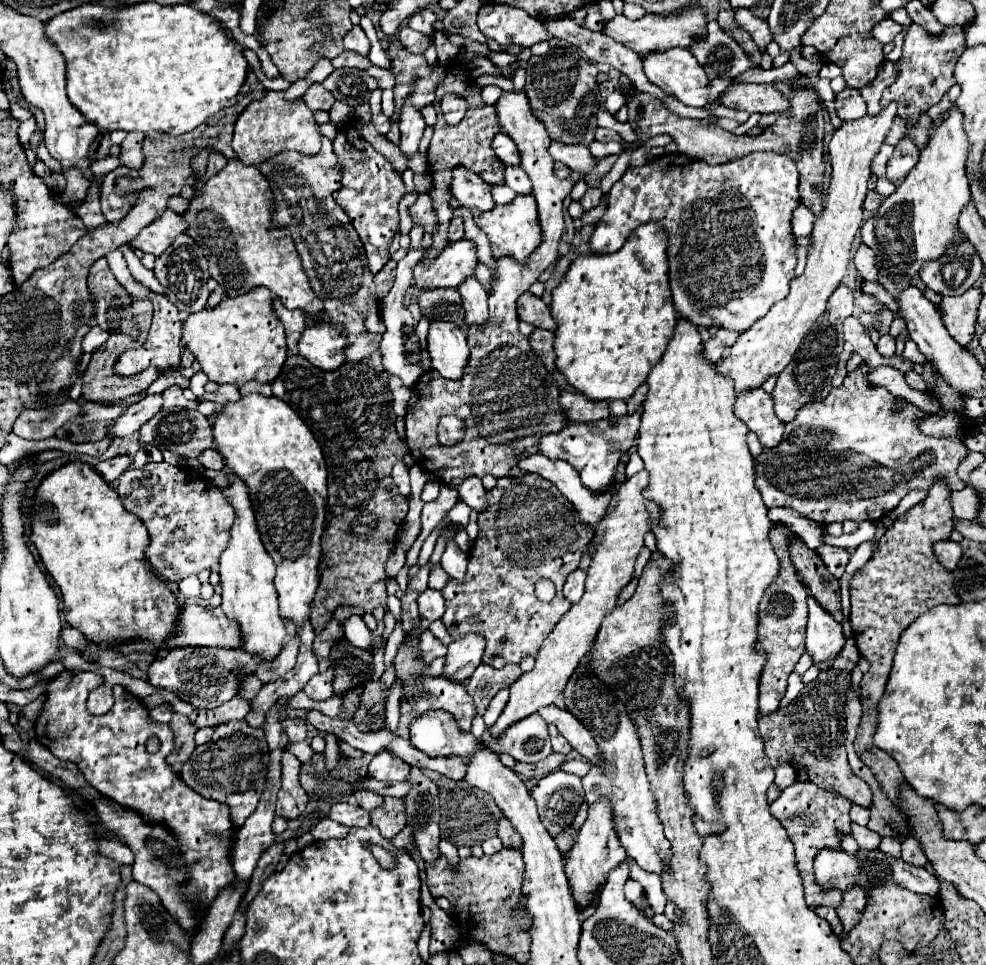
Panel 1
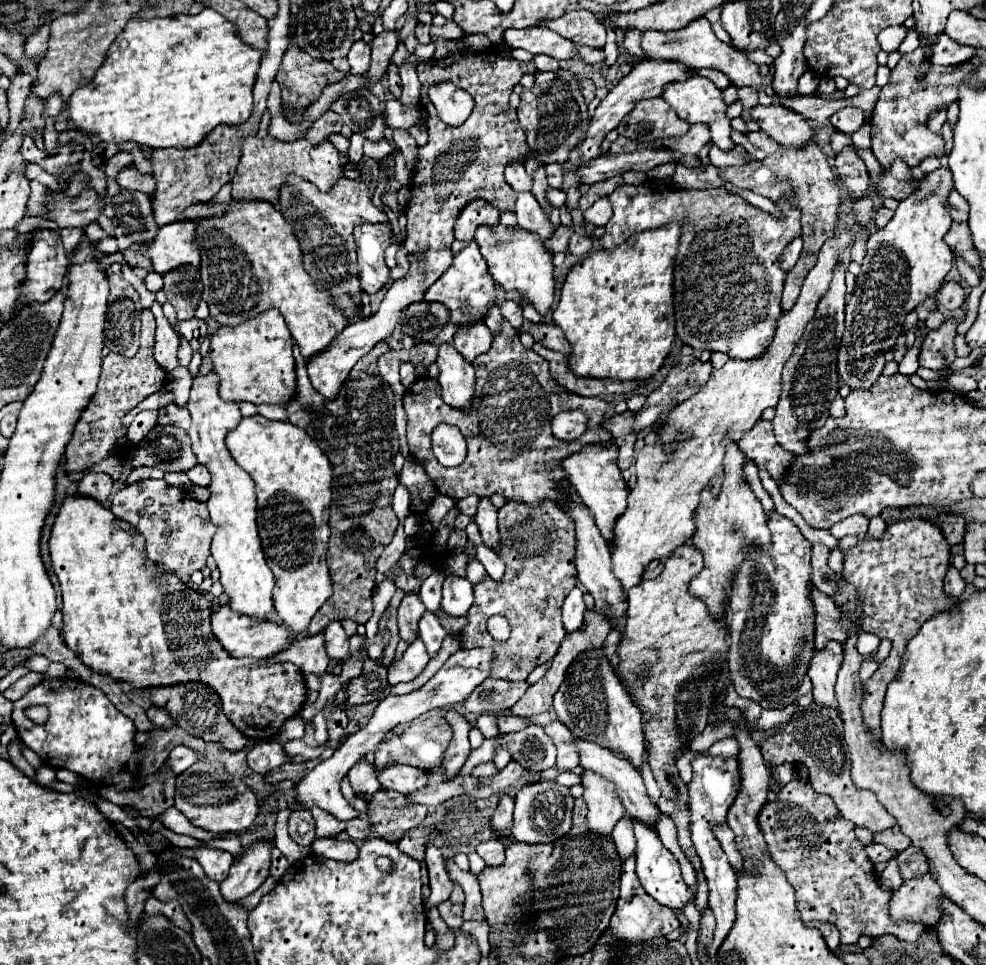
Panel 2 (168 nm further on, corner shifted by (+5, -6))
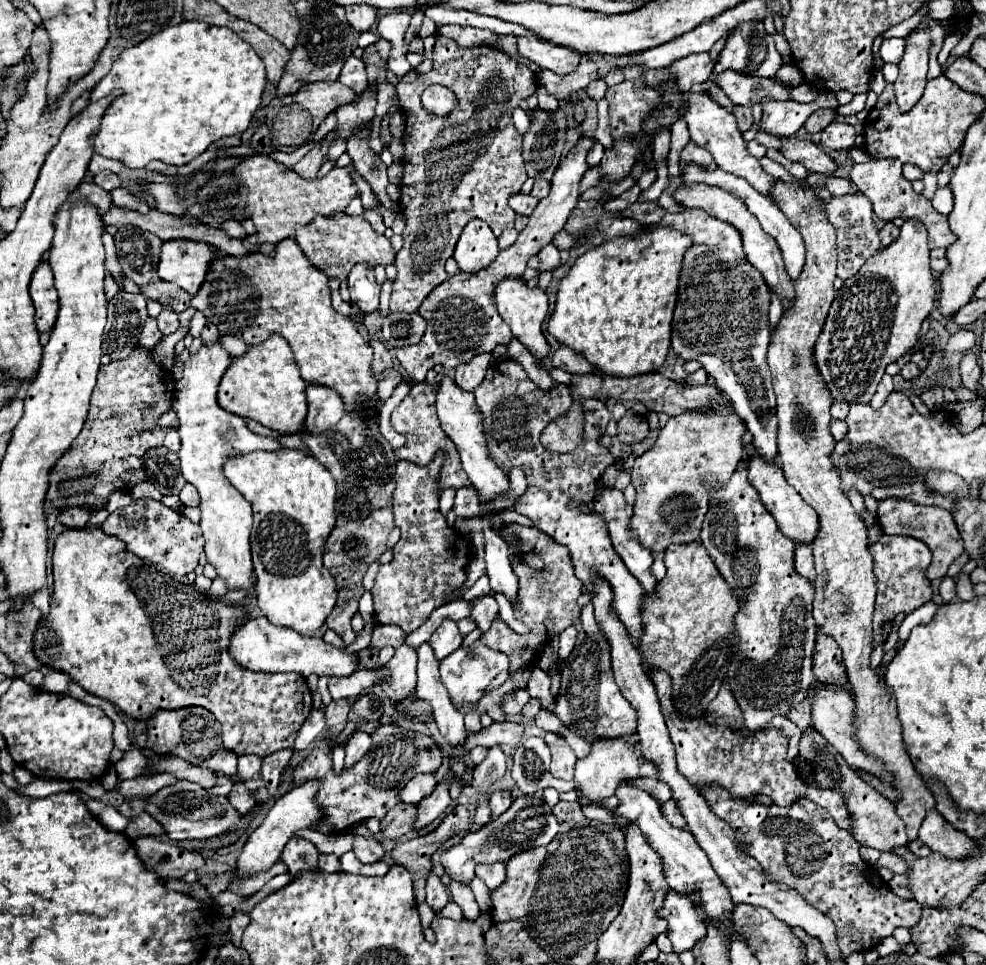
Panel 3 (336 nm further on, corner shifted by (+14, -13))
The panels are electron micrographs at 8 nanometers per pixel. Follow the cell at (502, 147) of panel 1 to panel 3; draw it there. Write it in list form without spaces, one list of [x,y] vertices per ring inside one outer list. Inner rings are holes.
[[[514,193],[508,201],[510,201],[510,207],[516,209],[518,215],[530,215],[538,203],[534,195],[524,195],[524,193]]]

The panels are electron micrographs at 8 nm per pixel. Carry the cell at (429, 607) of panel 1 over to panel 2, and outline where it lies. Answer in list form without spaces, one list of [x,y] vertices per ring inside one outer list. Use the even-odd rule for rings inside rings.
[[[425,612],[423,618],[419,620],[419,638],[423,640],[423,644],[427,646],[427,654],[431,658],[437,656],[437,652],[441,650],[441,642],[447,636],[445,628],[439,624],[439,618],[435,614]]]

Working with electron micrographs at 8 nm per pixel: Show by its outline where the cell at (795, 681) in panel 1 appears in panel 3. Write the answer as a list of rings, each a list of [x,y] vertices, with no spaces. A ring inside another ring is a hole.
[[[635,733],[632,737],[626,739],[600,739],[592,743],[592,751],[586,759],[576,761],[576,773],[574,781],[578,785],[578,793],[590,803],[590,805],[602,805],[606,797],[612,797],[618,783],[622,779],[634,779],[634,777],[656,777],[656,765],[650,761],[640,761],[636,757],[635,745],[639,742],[639,736]]]

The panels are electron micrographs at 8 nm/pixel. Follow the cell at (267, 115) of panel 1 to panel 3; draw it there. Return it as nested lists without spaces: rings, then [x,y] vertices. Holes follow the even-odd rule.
[[[268,155],[246,157],[232,169],[232,175],[248,189],[248,201],[242,209],[244,215],[256,225],[258,245],[262,243],[278,243],[286,237],[294,235],[296,227],[310,223],[316,215],[332,215],[336,211],[344,211],[348,201],[360,193],[352,183],[348,169],[334,167],[324,177],[304,179],[294,169],[274,161]]]

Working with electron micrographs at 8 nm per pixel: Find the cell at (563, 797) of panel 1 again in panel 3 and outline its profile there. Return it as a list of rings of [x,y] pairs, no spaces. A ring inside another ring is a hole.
[[[518,797],[514,799],[514,803],[510,805],[510,809],[506,813],[502,813],[496,821],[490,821],[488,825],[470,831],[458,845],[450,847],[448,851],[444,851],[442,855],[442,865],[446,869],[446,873],[462,883],[470,883],[472,875],[474,875],[474,867],[478,863],[494,863],[494,861],[508,861],[512,855],[526,851],[526,849],[534,849],[534,847],[542,847],[548,845],[558,829],[560,823],[558,819],[550,813],[552,807],[548,807],[544,803],[544,799],[538,797]]]

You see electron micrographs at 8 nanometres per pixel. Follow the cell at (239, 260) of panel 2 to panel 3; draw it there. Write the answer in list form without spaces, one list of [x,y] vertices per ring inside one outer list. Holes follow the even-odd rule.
[[[284,239],[280,245],[274,245],[272,255],[264,253],[248,253],[244,257],[232,257],[224,255],[218,249],[214,249],[216,257],[212,259],[204,285],[200,287],[200,293],[192,297],[190,305],[196,307],[206,315],[210,323],[218,327],[220,333],[234,335],[246,343],[260,343],[264,337],[270,333],[280,333],[288,343],[294,353],[296,365],[300,367],[302,379],[306,383],[316,383],[316,385],[326,385],[332,387],[334,391],[340,393],[344,399],[346,409],[356,411],[358,405],[354,403],[354,397],[358,393],[366,395],[372,401],[380,401],[376,395],[376,381],[370,373],[370,361],[372,361],[372,347],[362,339],[362,335],[356,331],[354,323],[348,317],[342,317],[340,313],[334,311],[330,303],[330,287],[328,287],[328,277],[318,271],[302,253],[298,243],[294,239]]]

